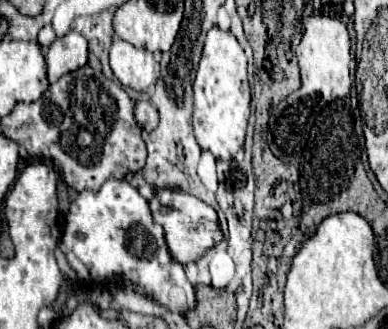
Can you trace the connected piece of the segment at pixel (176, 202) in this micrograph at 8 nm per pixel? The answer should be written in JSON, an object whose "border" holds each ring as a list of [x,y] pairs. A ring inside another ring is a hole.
{"border":[[[155,187],[155,195],[149,201],[149,207],[151,207],[153,221],[161,223],[165,229],[165,239],[171,255],[183,265],[197,261],[205,251],[223,239],[223,231],[219,227],[215,209],[205,201],[193,197],[191,193],[185,193],[173,187]]]}

